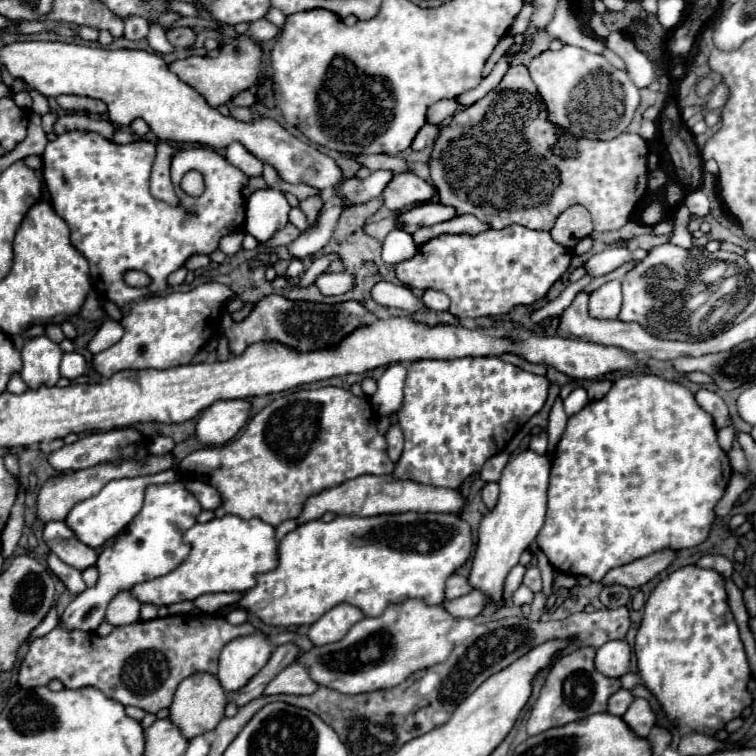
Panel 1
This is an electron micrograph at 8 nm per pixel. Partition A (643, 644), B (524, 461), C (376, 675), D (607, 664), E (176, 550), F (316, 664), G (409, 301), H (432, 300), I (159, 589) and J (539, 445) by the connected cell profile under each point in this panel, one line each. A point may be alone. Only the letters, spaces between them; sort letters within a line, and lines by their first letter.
A
B
C F
D
E
G
H
I
J

